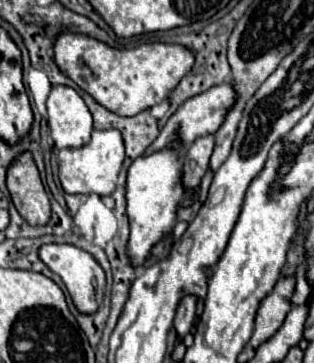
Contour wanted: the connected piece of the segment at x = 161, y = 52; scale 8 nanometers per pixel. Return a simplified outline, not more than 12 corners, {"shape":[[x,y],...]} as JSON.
{"shape":[[55,42],[59,70],[119,116],[169,98],[195,52]]}

